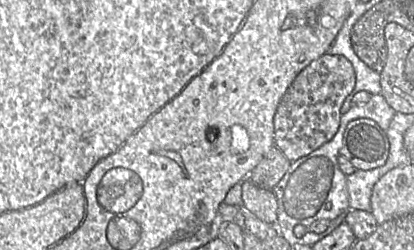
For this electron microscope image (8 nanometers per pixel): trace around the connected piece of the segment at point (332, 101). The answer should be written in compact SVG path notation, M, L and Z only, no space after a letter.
M326 53L297 75L274 115L274 145L290 162L312 153L335 136L340 126L341 107L355 83L354 68L342 55Z

